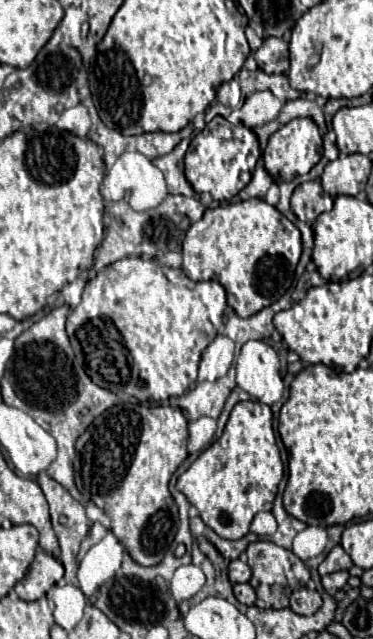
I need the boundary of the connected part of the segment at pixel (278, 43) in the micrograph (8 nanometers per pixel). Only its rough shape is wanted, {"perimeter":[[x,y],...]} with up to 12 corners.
{"perimeter":[[266,38],[254,52],[266,74],[288,70],[288,44],[282,38]]}

